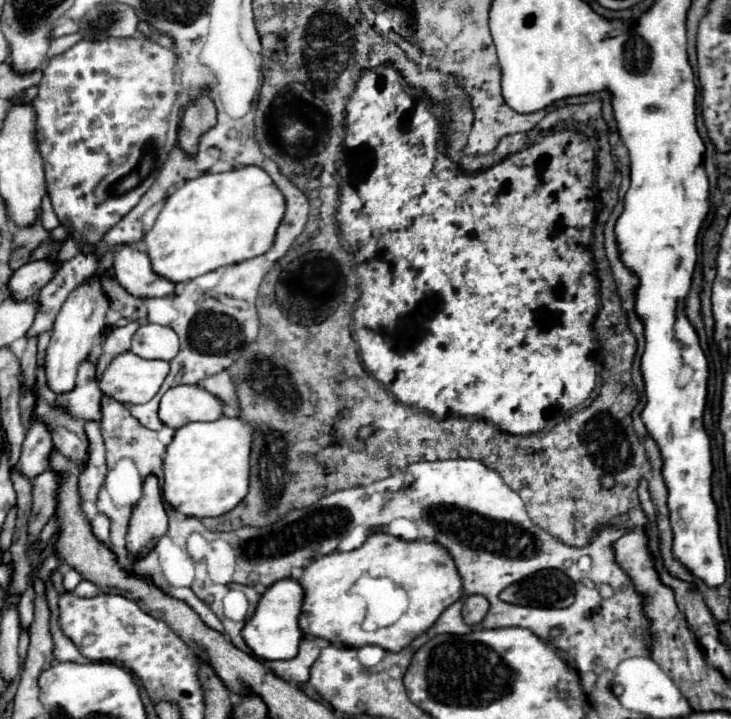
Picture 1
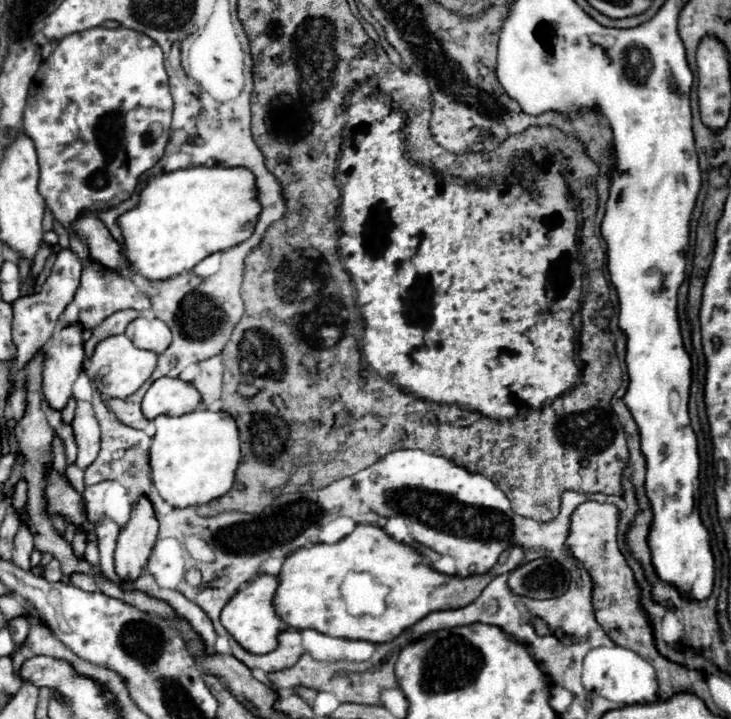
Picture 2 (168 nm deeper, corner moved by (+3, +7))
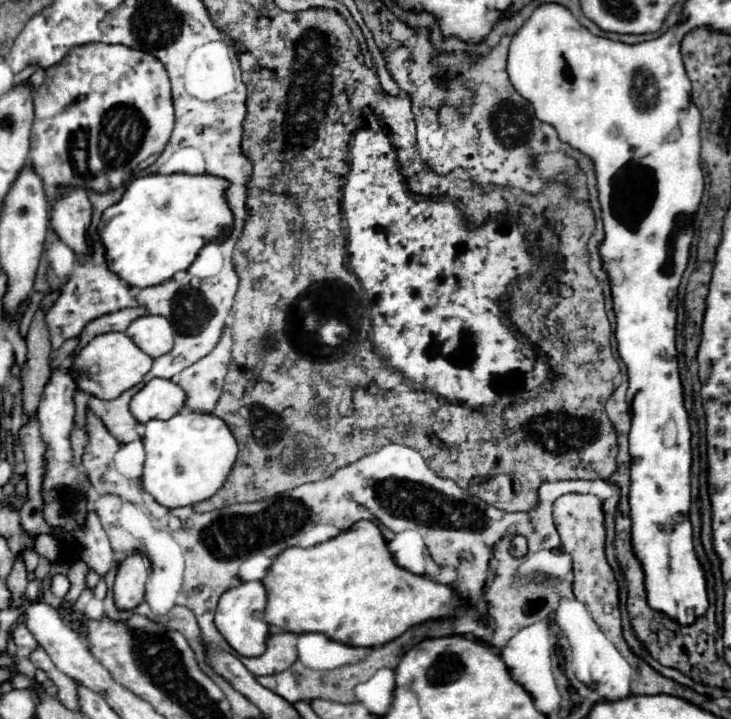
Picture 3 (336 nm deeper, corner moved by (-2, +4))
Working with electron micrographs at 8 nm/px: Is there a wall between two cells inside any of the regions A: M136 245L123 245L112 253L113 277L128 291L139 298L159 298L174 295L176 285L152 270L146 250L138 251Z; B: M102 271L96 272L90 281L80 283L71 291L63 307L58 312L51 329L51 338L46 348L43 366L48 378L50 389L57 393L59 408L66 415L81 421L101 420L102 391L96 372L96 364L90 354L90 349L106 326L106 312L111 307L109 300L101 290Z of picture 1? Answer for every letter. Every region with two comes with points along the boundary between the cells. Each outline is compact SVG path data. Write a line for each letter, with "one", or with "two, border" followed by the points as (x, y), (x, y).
A: one
B: two, border (90, 357), (86, 358), (77, 367), (73, 387), (57, 395)

